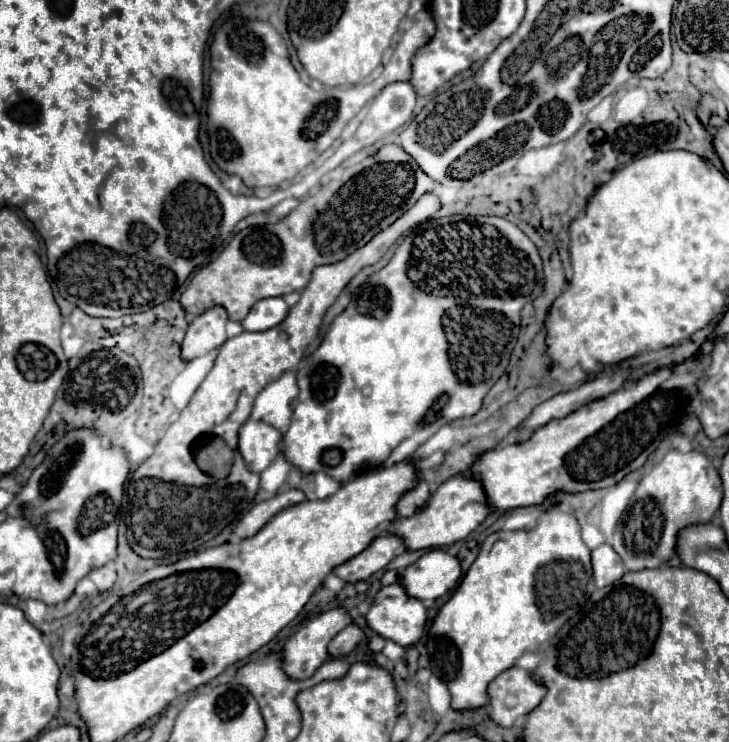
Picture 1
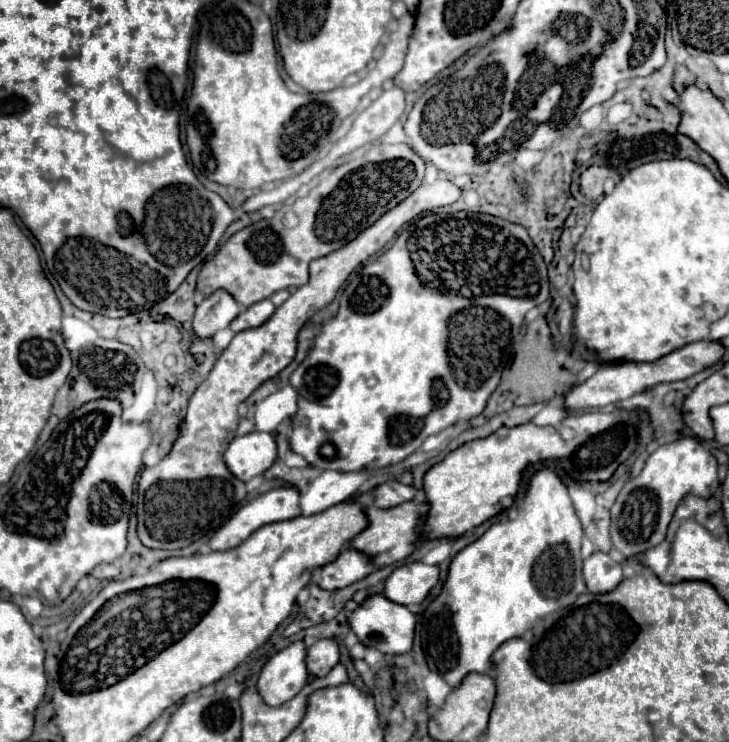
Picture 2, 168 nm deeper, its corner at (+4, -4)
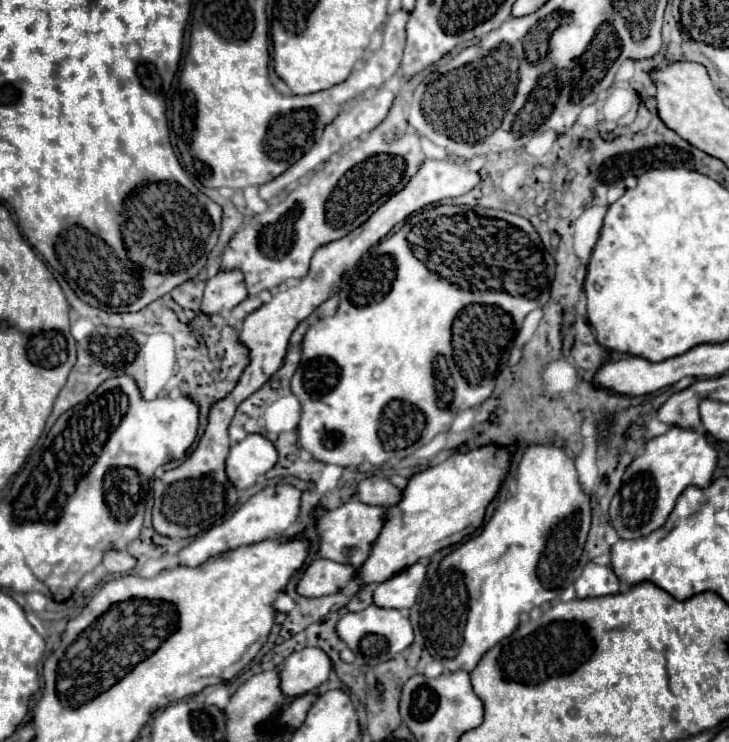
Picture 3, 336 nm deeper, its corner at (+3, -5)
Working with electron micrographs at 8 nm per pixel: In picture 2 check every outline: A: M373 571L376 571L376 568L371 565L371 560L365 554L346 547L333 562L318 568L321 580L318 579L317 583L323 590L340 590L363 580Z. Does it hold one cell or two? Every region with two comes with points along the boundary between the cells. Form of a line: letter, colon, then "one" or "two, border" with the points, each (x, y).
A: one

